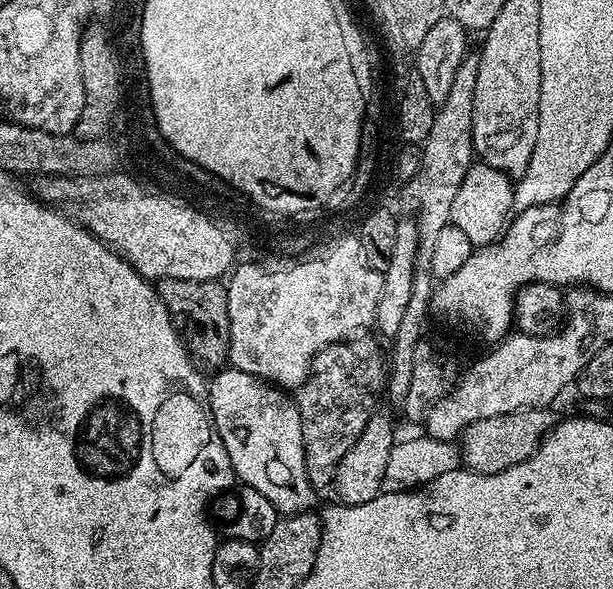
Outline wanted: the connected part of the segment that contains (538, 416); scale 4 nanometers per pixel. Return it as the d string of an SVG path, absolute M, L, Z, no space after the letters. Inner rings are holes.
M528 407L515 413L499 413L499 417L475 421L459 436L462 464L481 475L494 475L527 461L559 422L558 416L553 416L551 412L549 407Z

